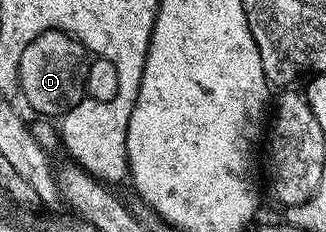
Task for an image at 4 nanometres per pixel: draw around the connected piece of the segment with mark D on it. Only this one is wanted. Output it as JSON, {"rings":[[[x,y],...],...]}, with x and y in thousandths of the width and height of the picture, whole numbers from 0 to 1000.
{"rings":[[[132,134],[83,190],[52,293],[61,405],[83,448],[129,509],[187,496],[206,457],[236,444],[255,409],[255,328],[270,267],[270,224],[245,177],[206,138]]]}

